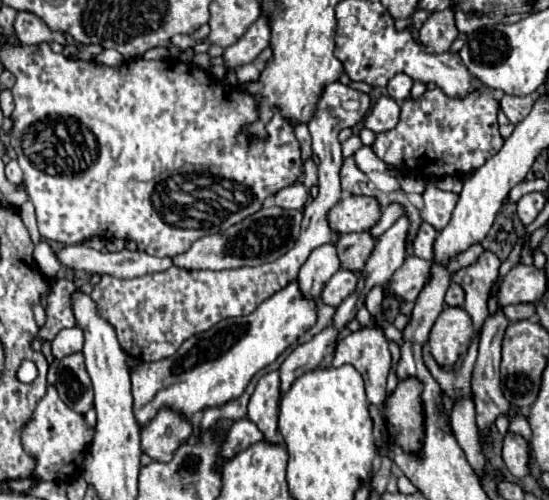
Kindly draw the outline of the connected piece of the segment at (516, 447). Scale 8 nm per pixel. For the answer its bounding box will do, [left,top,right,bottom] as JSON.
[503,432,529,478]

